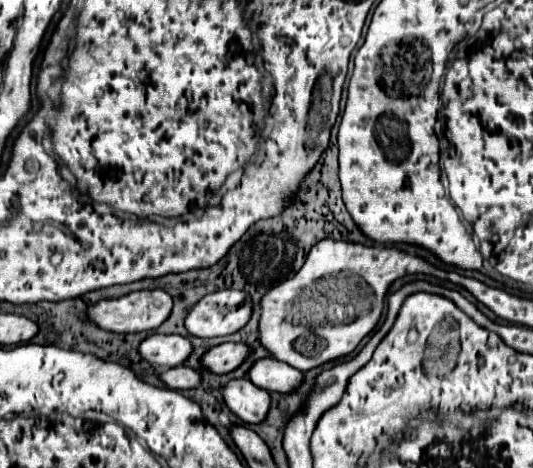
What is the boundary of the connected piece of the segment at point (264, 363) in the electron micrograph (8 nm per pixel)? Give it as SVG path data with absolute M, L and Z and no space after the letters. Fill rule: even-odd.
M264 358L258 360L252 368L248 378L264 390L280 392L280 394L292 394L296 392L304 382L304 372L292 368L286 362L280 362L276 358Z

